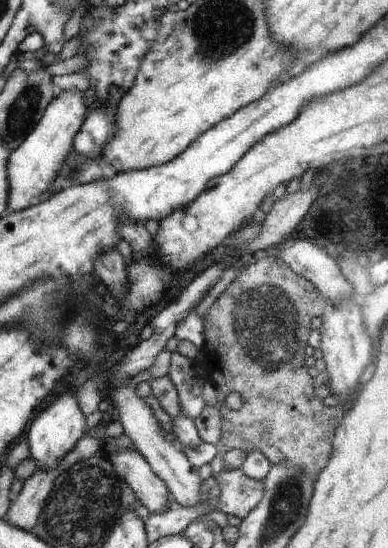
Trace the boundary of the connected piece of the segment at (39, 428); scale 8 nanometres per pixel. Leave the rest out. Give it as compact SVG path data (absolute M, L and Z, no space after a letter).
M76 390L62 395L42 411L34 423L30 424L26 438L29 443L29 455L34 458L38 469L54 470L62 458L73 449L84 435L84 415L76 397Z

